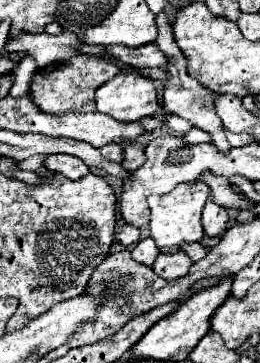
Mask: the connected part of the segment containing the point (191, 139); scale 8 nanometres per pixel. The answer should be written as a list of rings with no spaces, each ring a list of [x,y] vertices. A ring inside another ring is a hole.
[[[192,129],[192,131],[188,131],[186,137],[184,137],[186,143],[206,143],[206,141],[210,141],[210,139],[212,139],[210,133],[206,133],[206,131],[202,131],[202,129]]]

